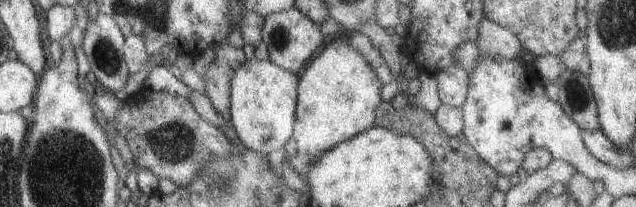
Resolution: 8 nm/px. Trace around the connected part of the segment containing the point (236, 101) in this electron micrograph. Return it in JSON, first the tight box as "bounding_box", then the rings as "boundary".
{"bounding_box":[229,57,298,156],"boundary":[[[255,57],[245,60],[233,73],[229,85],[229,120],[236,136],[245,149],[259,151],[267,156],[291,137],[296,107],[298,76],[285,71],[267,60]]]}

